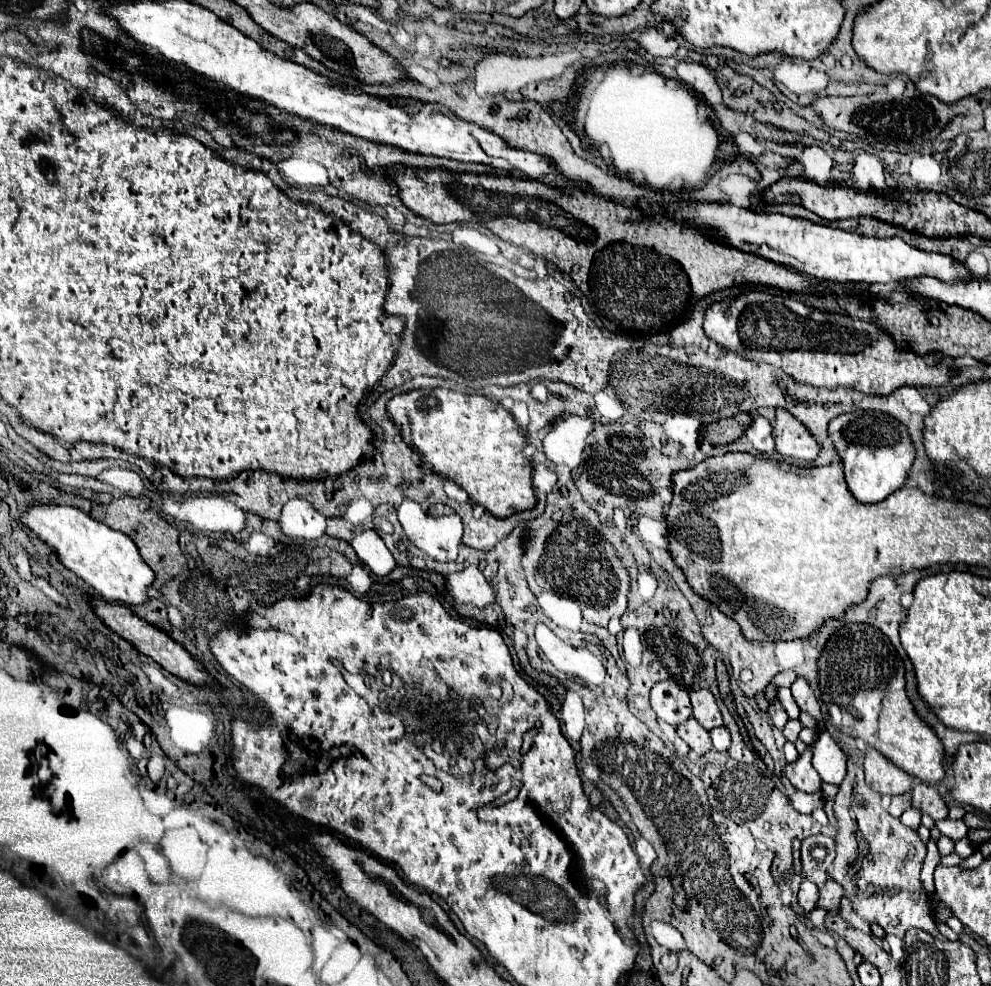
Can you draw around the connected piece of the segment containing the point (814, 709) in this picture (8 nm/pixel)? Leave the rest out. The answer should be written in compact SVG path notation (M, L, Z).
M799 676L799 678L793 682L791 692L793 692L793 698L795 698L795 702L799 704L799 708L801 708L803 712L809 712L809 714L815 716L817 720L821 718L821 704L819 704L819 700L817 700L811 684L809 684L805 678Z

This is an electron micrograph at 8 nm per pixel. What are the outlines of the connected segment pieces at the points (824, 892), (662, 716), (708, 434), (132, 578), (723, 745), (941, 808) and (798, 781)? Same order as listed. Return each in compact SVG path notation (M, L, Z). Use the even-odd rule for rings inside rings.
M827 880L825 886L821 886L821 898L817 902L819 908L825 908L825 910L839 910L839 902L843 898L843 888L841 884L837 884L835 880Z
M671 680L657 682L651 690L651 708L655 710L659 720L665 720L667 724L681 724L691 718L691 700L689 692L679 688Z
M735 414L731 418L719 420L715 424L707 424L701 428L701 440L709 442L709 444L731 444L737 438L741 438L747 430L747 426L751 426L753 418L749 414Z
M33 502L29 504L23 512L21 512L21 524L25 528L29 528L39 540L43 540L47 546L51 546L57 554L57 560L67 568L71 570L73 574L77 574L85 584L89 584L91 588L95 588L105 600L109 602L115 602L115 600L121 600L121 602L127 602L127 604L143 604L147 602L147 592L145 588L149 588L153 584L153 570L143 562L137 546L133 544L133 540L123 534L123 532L117 532L113 528L109 528L107 524L103 522L97 522L93 520L91 516L87 516L81 508L73 508L73 506L59 506L59 504L43 504L43 502Z
M719 726L719 728L711 730L711 738L713 738L713 746L715 746L715 750L719 750L719 752L729 750L731 736L729 736L729 730L727 730L725 726Z
M921 782L913 788L913 806L919 808L923 814L929 814L935 822L945 820L949 814L949 808L937 788L927 782Z
M807 746L807 750L799 756L797 762L787 764L785 776L801 792L813 794L813 792L821 790L821 778L817 774L817 770L811 766L811 746Z

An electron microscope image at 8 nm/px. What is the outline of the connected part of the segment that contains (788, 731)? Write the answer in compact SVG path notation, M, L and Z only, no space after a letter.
M789 720L789 722L785 724L785 728L783 728L783 734L785 734L785 738L787 738L787 740L795 742L801 730L803 730L803 724L801 724L799 720Z

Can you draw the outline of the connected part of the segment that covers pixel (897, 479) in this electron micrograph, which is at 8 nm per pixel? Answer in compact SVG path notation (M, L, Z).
M871 410L841 414L831 420L829 438L835 442L845 466L847 486L859 502L873 504L885 500L889 494L905 486L909 468L915 460L915 446L907 434L907 428L897 418Z

